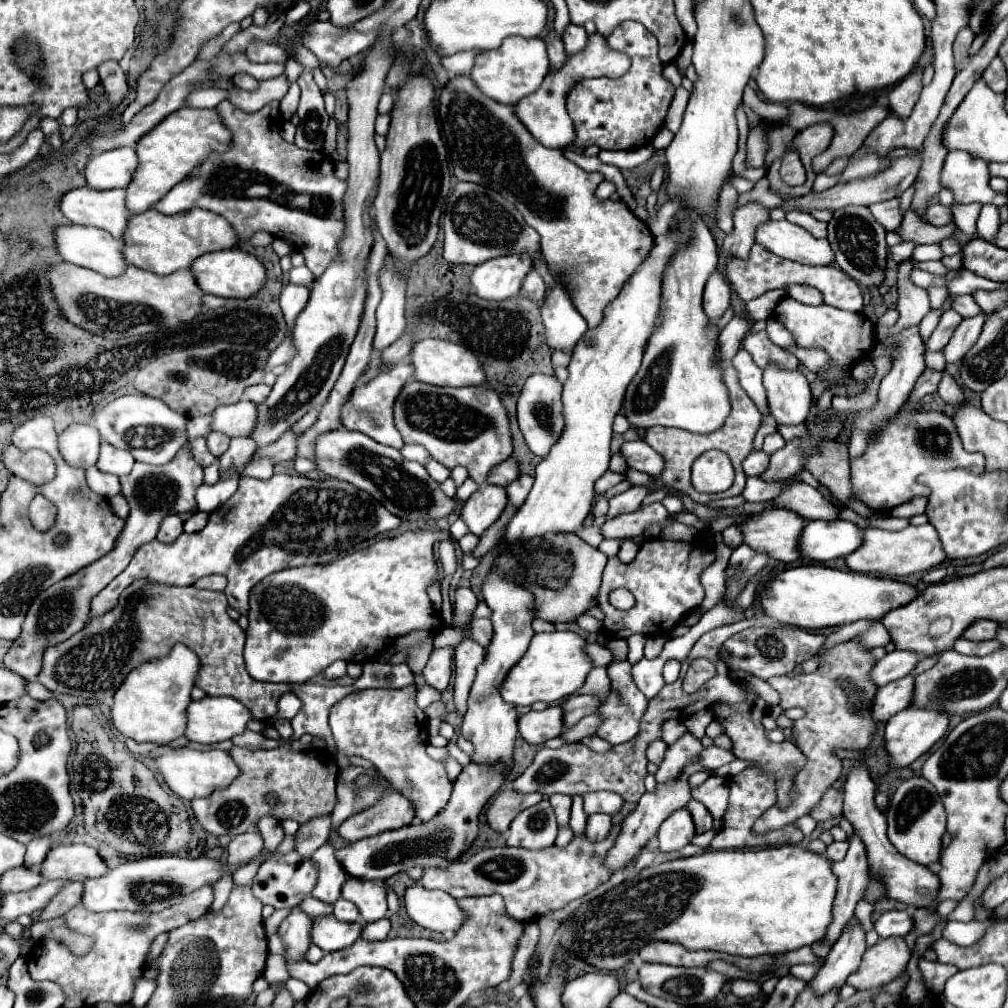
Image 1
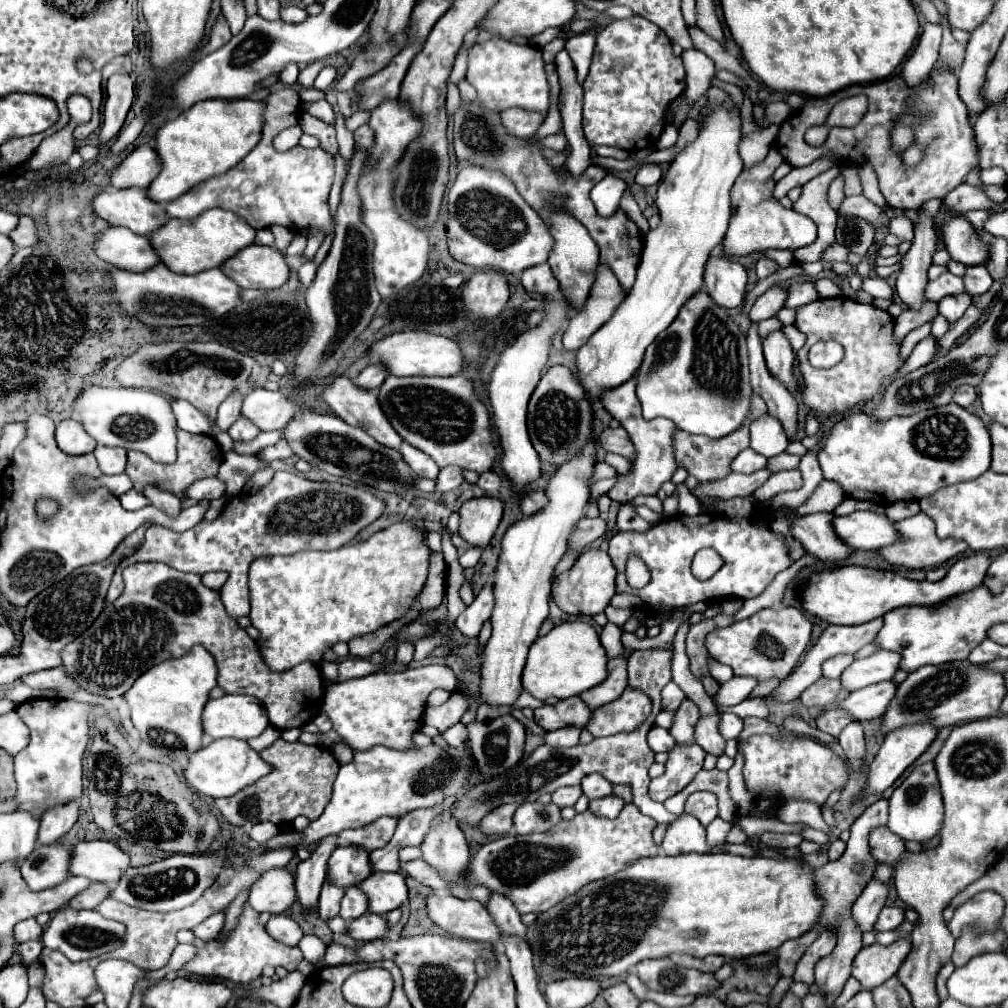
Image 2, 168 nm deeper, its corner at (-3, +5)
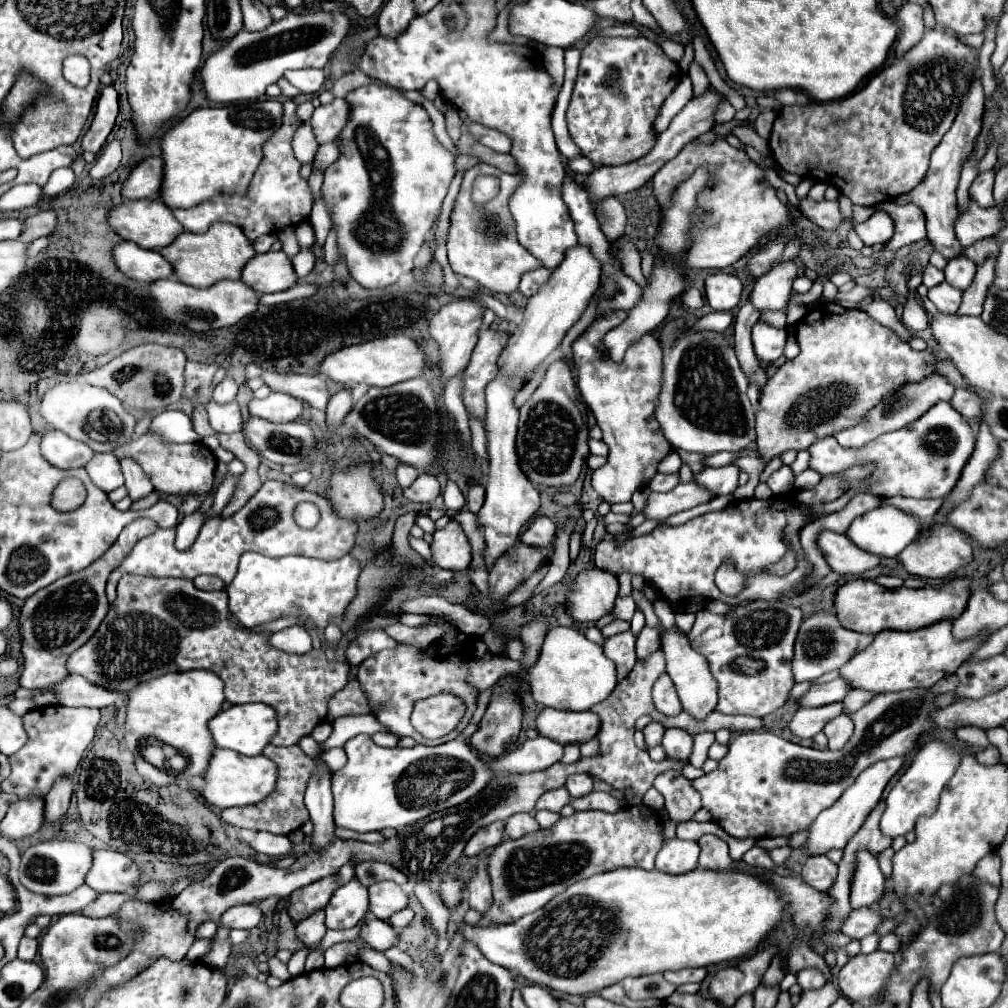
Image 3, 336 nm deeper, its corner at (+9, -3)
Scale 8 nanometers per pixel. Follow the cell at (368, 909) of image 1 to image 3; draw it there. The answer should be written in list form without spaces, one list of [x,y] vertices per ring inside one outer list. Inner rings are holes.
[[[377,882],[369,888],[369,910],[375,918],[389,920],[395,912],[403,910],[409,902],[405,890],[395,882]]]

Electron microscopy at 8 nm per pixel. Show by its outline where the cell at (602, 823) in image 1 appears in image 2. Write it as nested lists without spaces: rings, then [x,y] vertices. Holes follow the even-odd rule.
[[[607,796],[589,802],[589,812],[603,818],[615,818],[621,812],[621,808],[623,808],[623,800],[617,796]]]

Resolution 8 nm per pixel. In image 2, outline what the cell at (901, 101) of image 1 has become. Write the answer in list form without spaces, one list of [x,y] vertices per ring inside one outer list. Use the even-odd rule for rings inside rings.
[[[927,22],[915,52],[905,60],[901,70],[901,78],[909,88],[915,88],[929,78],[939,58],[939,46],[941,46],[941,26]]]

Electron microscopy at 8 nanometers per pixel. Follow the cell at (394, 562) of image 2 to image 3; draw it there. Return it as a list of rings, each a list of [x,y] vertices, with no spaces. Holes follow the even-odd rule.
[[[245,552],[239,562],[237,576],[227,586],[229,610],[243,626],[259,626],[281,616],[305,614],[313,624],[305,628],[325,628],[329,622],[341,622],[349,602],[357,594],[359,562],[351,554],[335,562],[321,562],[305,556],[267,558],[255,552]]]

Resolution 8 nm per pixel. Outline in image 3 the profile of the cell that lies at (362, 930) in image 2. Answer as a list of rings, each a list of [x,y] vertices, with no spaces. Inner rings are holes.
[[[367,918],[367,922],[363,924],[361,928],[361,934],[359,934],[373,950],[379,950],[379,952],[385,952],[387,948],[395,946],[397,944],[397,930],[385,922],[385,920],[377,920],[377,918]]]

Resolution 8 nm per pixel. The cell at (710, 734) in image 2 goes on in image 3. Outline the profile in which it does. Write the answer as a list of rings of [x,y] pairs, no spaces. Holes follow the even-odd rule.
[[[677,626],[671,630],[665,630],[661,636],[661,652],[665,654],[667,674],[671,676],[673,684],[677,688],[683,710],[687,710],[695,718],[705,718],[709,712],[713,712],[713,708],[717,704],[717,682],[711,676],[709,662],[691,646],[687,632],[679,630]]]

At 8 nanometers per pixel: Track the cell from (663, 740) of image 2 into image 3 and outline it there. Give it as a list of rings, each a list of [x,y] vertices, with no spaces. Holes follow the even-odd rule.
[[[649,722],[643,730],[645,734],[645,742],[647,742],[647,748],[653,748],[657,744],[661,744],[661,738],[663,738],[663,732],[665,732],[665,726],[659,724],[659,722]]]

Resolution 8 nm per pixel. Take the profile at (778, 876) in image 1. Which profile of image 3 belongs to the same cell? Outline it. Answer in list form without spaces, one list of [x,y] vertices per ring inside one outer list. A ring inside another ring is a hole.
[[[617,868],[611,872],[603,872],[603,874],[595,874],[583,882],[577,882],[573,886],[569,886],[567,890],[563,890],[561,894],[557,894],[551,902],[547,902],[547,906],[543,906],[541,910],[527,914],[523,918],[519,918],[517,922],[511,924],[501,924],[501,926],[489,926],[489,928],[479,928],[473,924],[459,924],[459,930],[463,932],[465,940],[471,940],[479,946],[479,950],[495,964],[513,970],[515,974],[523,976],[525,980],[529,980],[531,984],[539,984],[545,986],[549,990],[559,990],[565,994],[591,994],[595,990],[603,990],[607,986],[619,984],[623,978],[629,976],[647,976],[647,974],[657,974],[657,972],[667,972],[667,970],[683,970],[683,968],[699,968],[699,966],[711,966],[711,964],[721,964],[721,962],[731,962],[735,958],[743,958],[747,954],[751,954],[763,940],[765,936],[777,928],[781,920],[781,902],[775,896],[775,892],[771,888],[767,888],[765,882],[761,882],[759,878],[747,874],[747,872],[713,872],[713,870],[693,870],[681,876],[673,876],[673,874],[665,874],[659,870],[643,870],[643,868]]]

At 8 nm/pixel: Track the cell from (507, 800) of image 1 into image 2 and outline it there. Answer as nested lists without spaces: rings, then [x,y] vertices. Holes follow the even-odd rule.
[[[517,802],[505,804],[505,806],[497,806],[495,810],[491,810],[491,814],[483,816],[483,822],[479,824],[479,828],[485,834],[507,834],[511,830],[511,816],[517,810]]]

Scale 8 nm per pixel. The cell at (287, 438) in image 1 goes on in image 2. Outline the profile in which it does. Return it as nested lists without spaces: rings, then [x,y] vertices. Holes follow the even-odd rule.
[[[219,476],[197,480],[193,482],[193,486],[187,488],[187,496],[193,500],[201,500],[201,498],[215,500],[215,498],[221,498],[223,494],[225,494],[225,482]]]

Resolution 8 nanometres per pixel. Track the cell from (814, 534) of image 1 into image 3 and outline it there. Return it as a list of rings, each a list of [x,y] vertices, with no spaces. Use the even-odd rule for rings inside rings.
[[[881,506],[877,510],[871,510],[859,518],[853,520],[853,524],[849,526],[847,530],[847,536],[863,550],[871,552],[871,554],[877,554],[877,556],[885,556],[885,558],[893,558],[893,556],[899,556],[919,534],[919,528],[921,528],[921,522],[919,518],[915,518],[913,514],[907,514],[903,512],[901,508],[895,508],[895,506]]]

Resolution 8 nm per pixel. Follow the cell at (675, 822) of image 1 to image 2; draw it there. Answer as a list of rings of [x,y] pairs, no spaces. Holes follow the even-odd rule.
[[[681,814],[675,822],[669,824],[661,846],[667,856],[677,856],[687,852],[703,854],[709,850],[705,842],[705,828],[699,824],[697,818],[691,818],[689,814]]]

